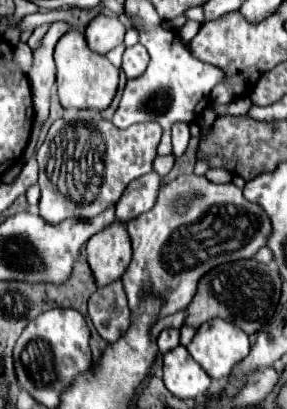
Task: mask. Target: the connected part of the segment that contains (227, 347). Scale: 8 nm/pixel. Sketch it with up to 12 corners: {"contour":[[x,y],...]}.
{"contour":[[217,318],[187,350],[213,380],[249,354],[249,336]]}

